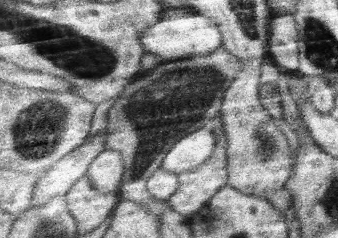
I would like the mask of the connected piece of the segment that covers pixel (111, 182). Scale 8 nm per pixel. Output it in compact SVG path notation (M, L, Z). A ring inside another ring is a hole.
M107 149L91 165L88 177L99 192L115 192L122 185L126 162L122 152Z

